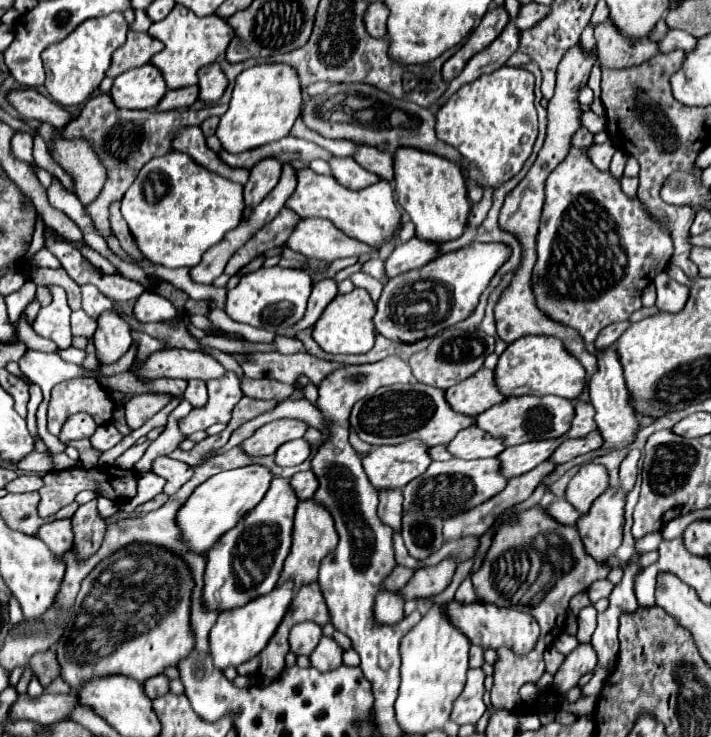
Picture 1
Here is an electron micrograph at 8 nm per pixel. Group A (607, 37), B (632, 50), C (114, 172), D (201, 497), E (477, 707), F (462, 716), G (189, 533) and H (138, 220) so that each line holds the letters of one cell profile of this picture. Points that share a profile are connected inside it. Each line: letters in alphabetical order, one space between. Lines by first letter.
A B
C
D G
E F
H

